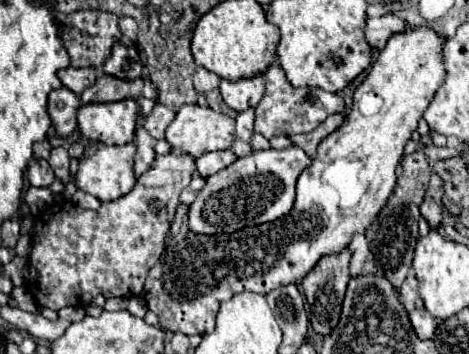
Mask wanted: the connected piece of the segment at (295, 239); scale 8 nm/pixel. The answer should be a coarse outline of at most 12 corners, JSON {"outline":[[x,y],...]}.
{"outline":[[444,36],[388,40],[294,210],[170,242],[144,286],[164,330],[298,282],[370,226],[444,84]]}

